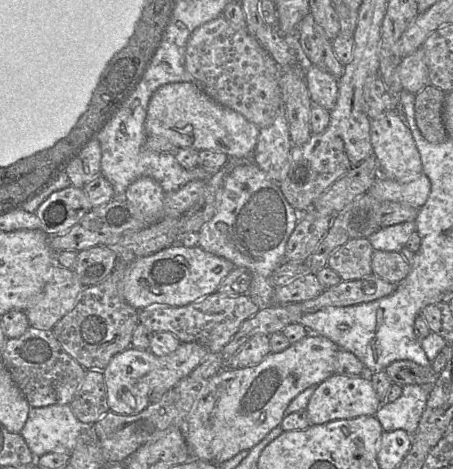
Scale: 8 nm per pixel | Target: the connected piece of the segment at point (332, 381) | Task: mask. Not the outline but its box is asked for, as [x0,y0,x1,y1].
[307,374,382,424]

